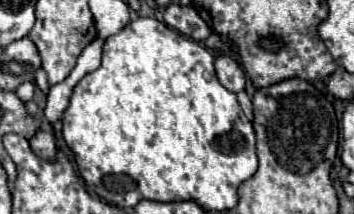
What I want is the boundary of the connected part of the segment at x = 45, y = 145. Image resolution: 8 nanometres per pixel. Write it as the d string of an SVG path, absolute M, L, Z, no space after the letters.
M38 130L32 138L30 138L30 146L32 150L44 158L44 160L52 160L52 156L56 154L56 142L54 142L54 136L44 132L44 130Z

